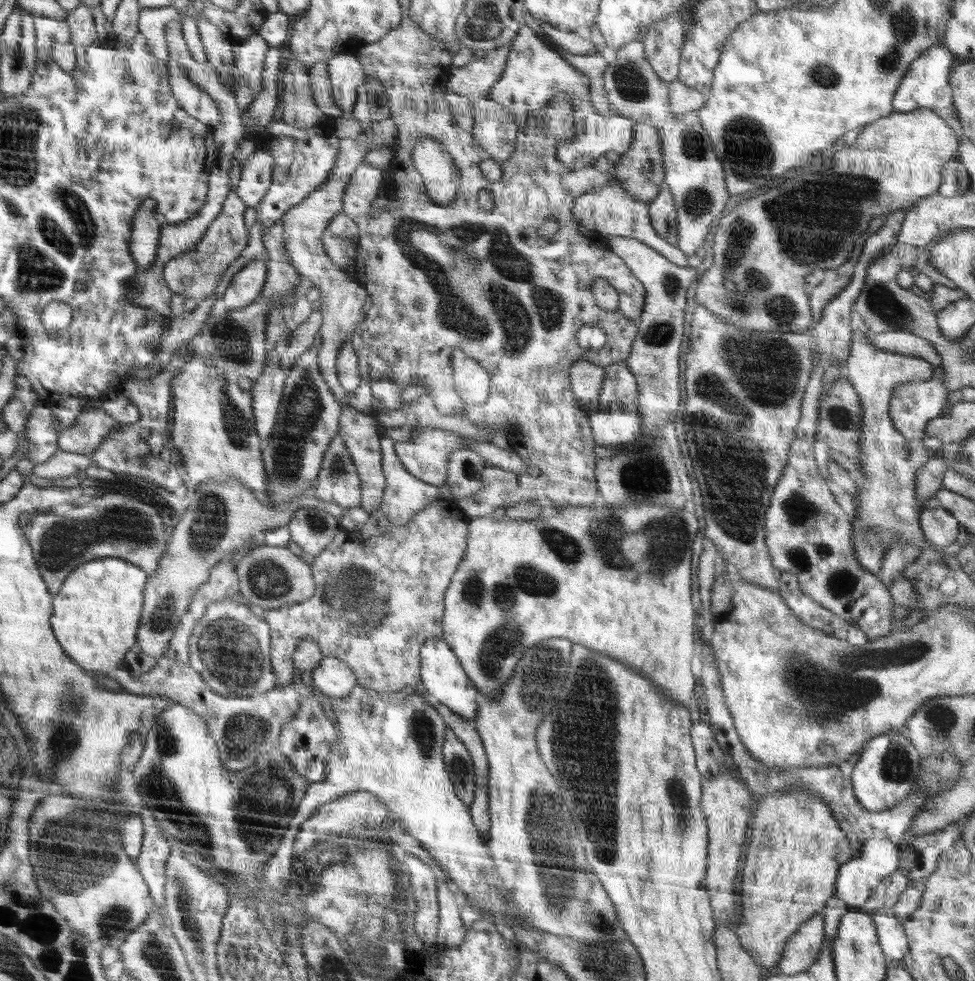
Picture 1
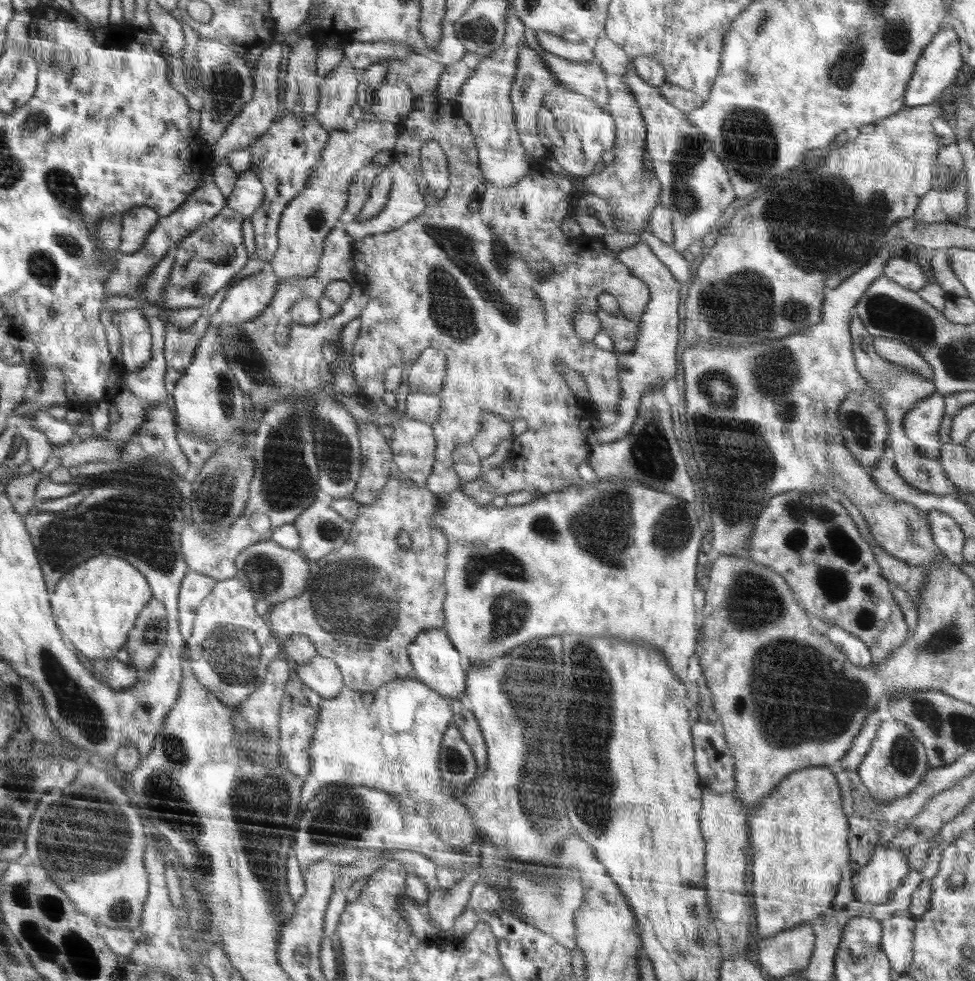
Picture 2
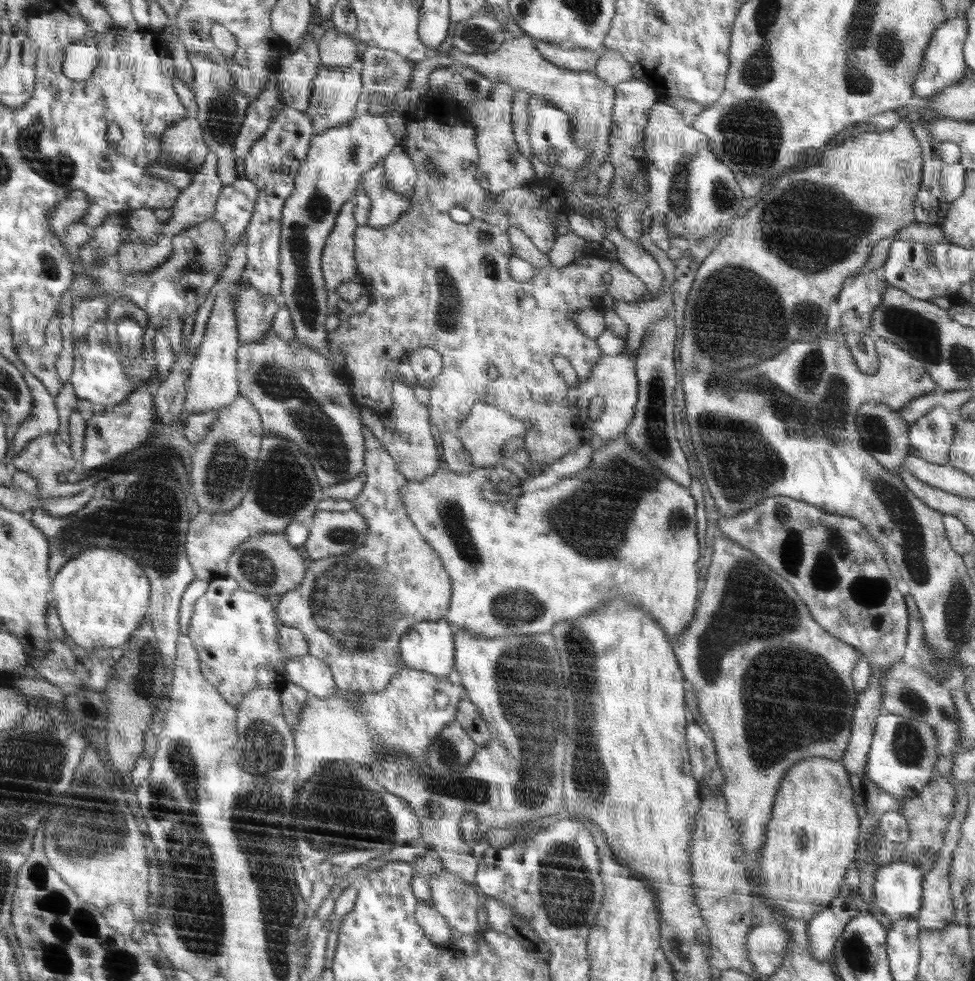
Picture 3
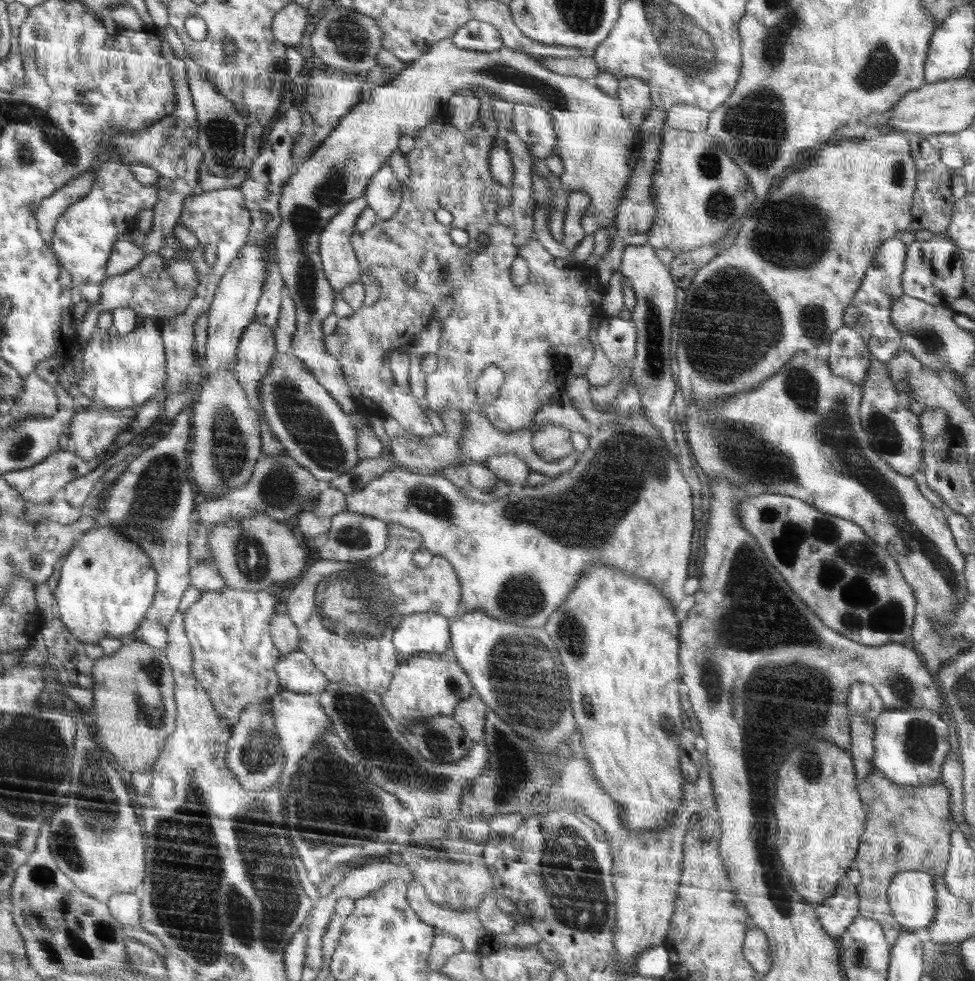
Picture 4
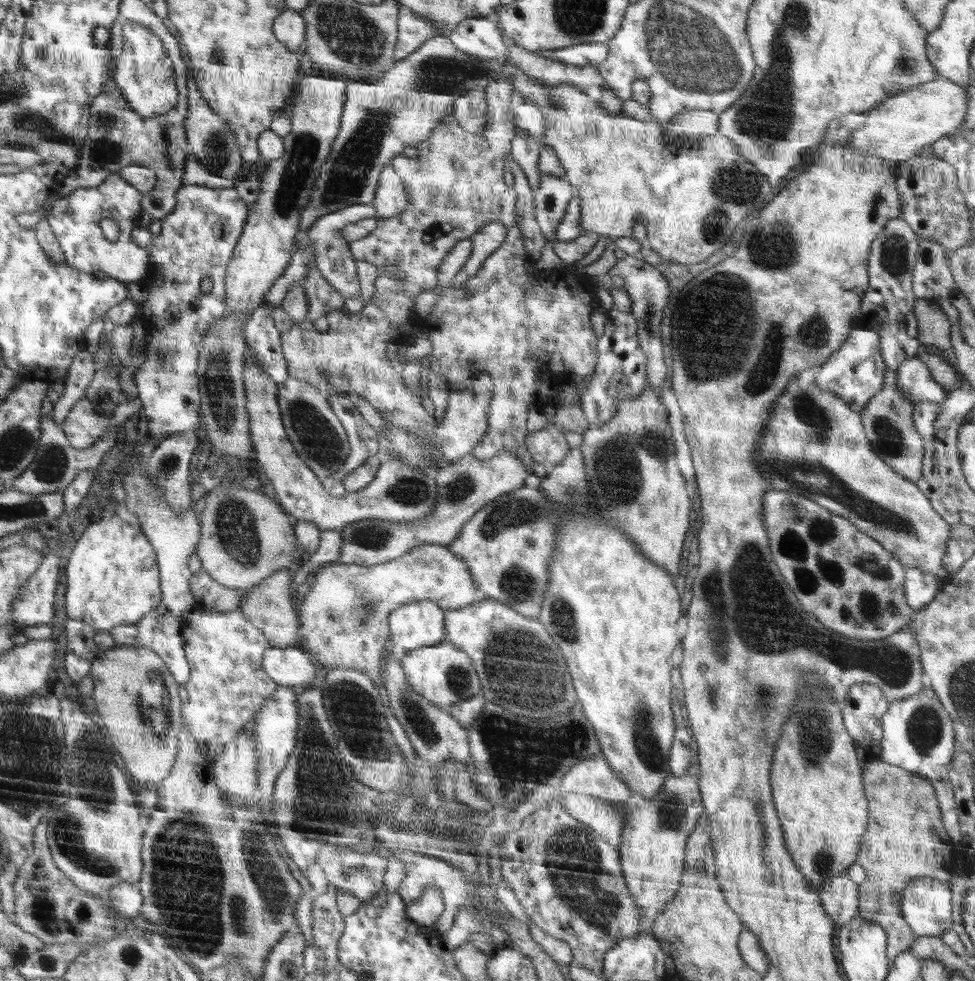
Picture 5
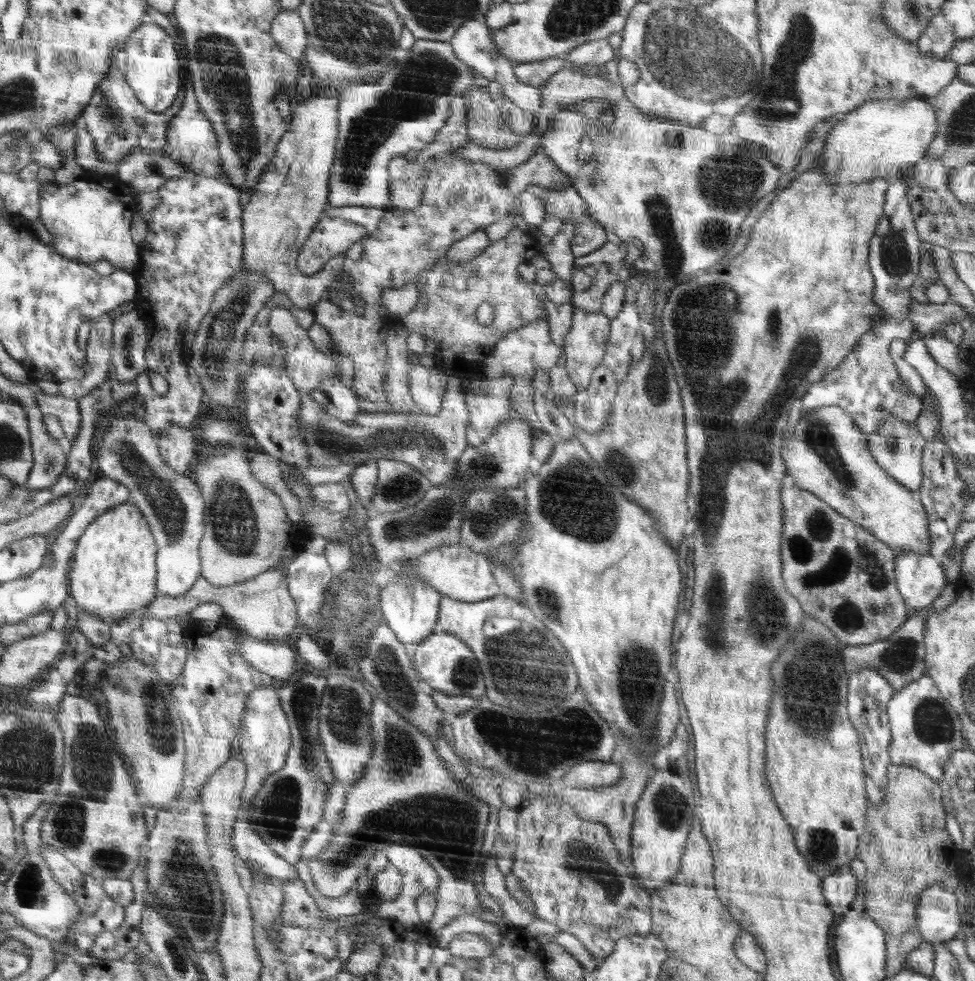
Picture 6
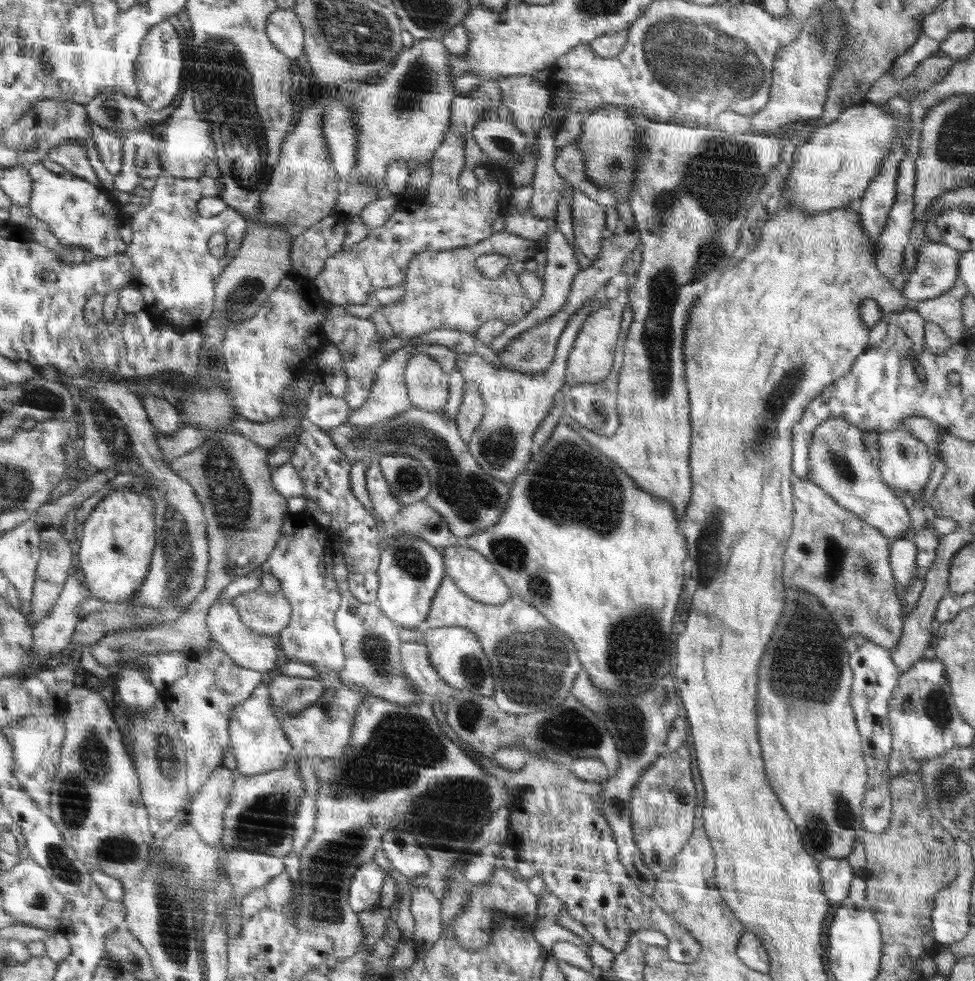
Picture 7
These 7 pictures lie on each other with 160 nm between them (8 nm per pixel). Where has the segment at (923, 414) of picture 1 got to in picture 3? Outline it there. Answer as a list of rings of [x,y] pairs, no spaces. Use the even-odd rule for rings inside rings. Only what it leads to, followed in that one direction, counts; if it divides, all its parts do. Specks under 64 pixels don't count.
[[[934,407],[914,422],[908,432],[912,455],[937,465],[950,462],[954,426],[949,413],[944,407]]]

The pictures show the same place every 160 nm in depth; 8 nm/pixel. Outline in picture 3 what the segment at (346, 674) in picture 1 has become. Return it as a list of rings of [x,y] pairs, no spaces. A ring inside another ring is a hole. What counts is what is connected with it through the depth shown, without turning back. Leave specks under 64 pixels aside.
[[[310,654],[290,659],[282,682],[299,684],[318,698],[326,698],[338,691],[329,665]]]

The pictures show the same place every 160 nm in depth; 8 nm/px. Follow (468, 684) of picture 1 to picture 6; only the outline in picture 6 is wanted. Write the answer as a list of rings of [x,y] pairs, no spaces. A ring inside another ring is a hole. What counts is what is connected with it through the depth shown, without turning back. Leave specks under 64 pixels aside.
[[[397,576],[397,580],[383,588],[379,600],[383,619],[403,645],[420,643],[434,633],[433,628],[438,620],[440,594],[433,586],[415,578],[403,582]]]

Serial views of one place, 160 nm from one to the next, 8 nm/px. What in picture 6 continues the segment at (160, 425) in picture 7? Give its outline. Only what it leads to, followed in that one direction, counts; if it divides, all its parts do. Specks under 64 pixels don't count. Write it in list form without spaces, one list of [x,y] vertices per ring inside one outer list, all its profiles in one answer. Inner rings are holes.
[[[170,425],[170,428],[160,433],[158,441],[166,465],[178,473],[186,474],[190,460],[194,458],[194,438],[190,431],[178,425]]]

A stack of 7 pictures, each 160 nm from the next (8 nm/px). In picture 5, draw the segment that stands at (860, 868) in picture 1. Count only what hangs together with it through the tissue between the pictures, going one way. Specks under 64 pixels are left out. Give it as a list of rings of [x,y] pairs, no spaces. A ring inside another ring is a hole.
[[[920,877],[902,889],[902,917],[917,937],[941,937],[952,927],[952,896],[947,881]]]

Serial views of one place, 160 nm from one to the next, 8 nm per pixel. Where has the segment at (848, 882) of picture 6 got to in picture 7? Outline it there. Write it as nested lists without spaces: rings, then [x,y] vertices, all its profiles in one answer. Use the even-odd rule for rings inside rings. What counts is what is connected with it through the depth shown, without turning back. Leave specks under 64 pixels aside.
[[[826,859],[817,863],[823,884],[823,893],[832,907],[840,906],[848,897],[854,871],[848,859]]]

